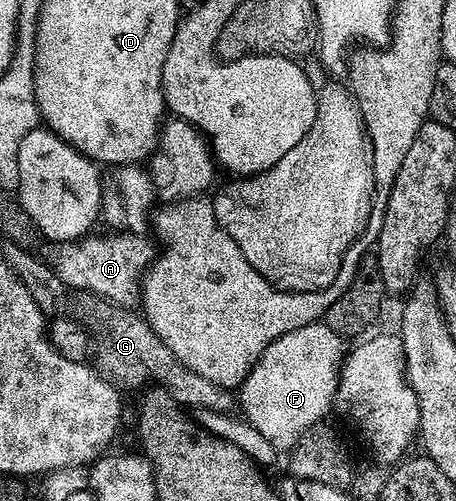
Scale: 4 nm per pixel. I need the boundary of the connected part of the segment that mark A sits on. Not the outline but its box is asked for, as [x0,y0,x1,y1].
[50,231,157,308]

